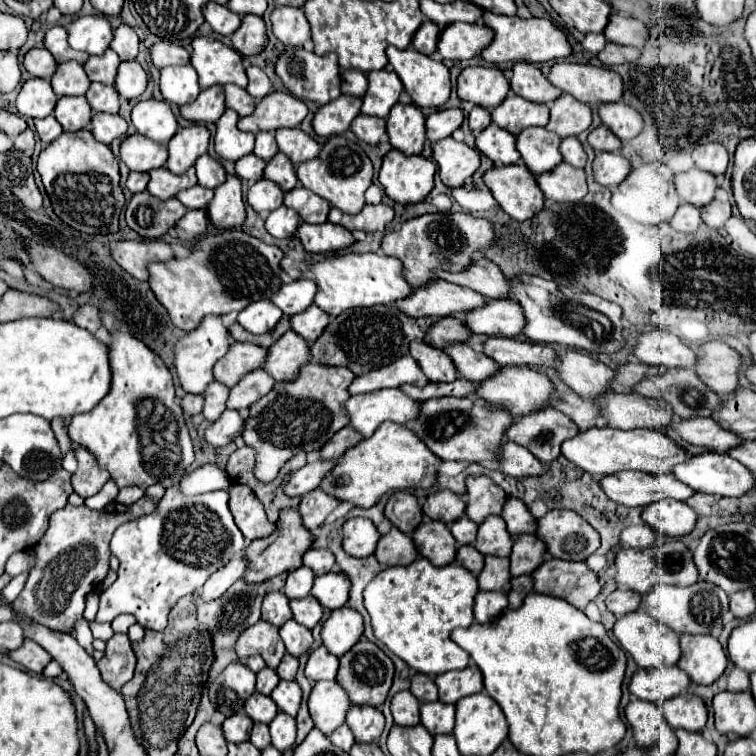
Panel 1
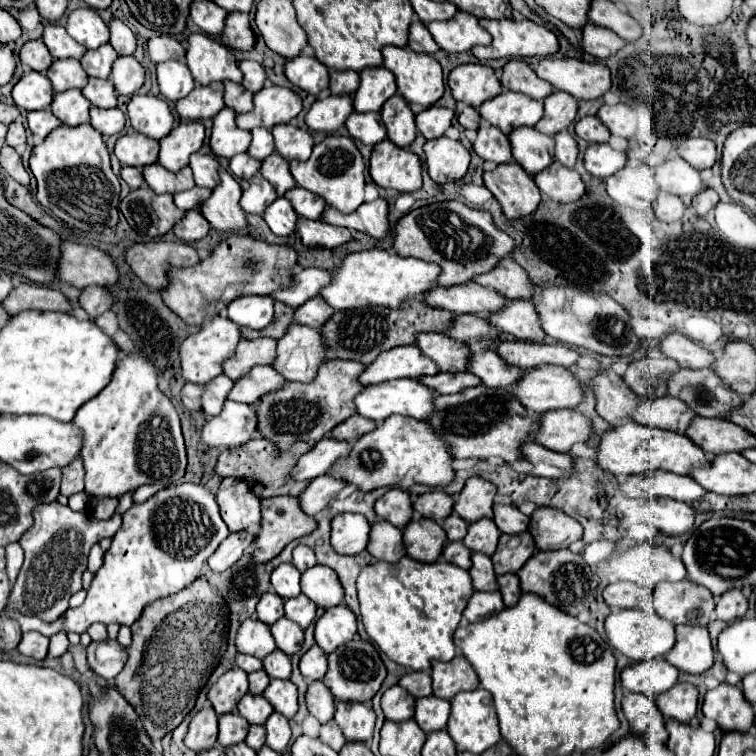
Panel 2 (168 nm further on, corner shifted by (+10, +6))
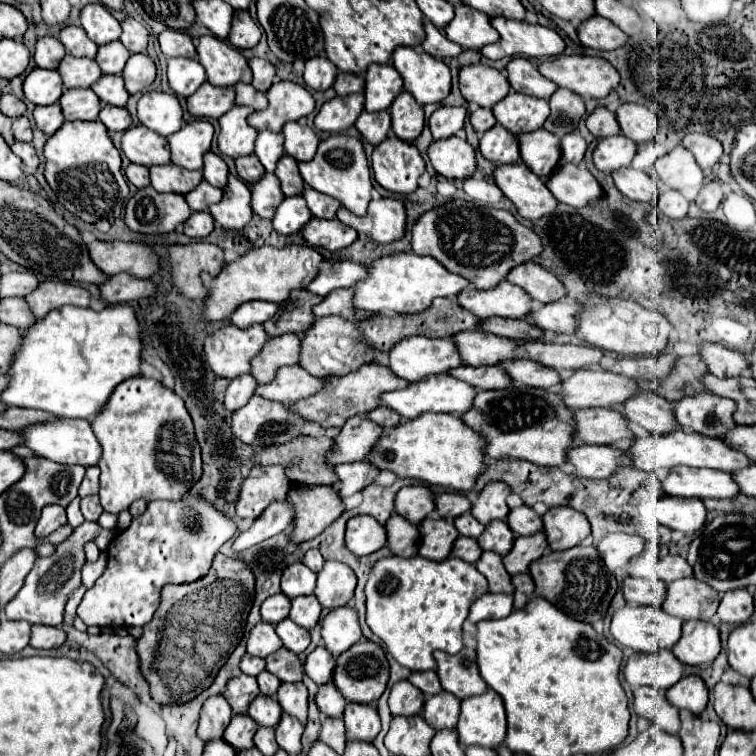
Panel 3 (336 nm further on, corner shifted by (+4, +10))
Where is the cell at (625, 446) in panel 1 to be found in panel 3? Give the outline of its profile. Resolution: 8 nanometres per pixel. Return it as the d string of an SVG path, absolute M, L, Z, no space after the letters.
M677 430L673 434L665 436L647 436L647 438L635 438L635 444L629 448L629 454L633 458L633 466L645 472L667 472L675 466L691 466L691 468L715 468L715 470L739 470L751 464L751 460L733 448L727 448L727 444L719 438L709 438L695 432Z

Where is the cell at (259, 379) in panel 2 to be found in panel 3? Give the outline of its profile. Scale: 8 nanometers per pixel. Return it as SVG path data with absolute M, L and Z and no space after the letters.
M295 364L295 366L283 366L279 370L279 376L271 384L261 384L255 392L267 400L293 406L295 402L323 390L325 384L327 384L325 378L315 378Z

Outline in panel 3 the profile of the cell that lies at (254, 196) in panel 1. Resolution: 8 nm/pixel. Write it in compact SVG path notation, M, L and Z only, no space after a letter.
M265 174L259 182L255 182L251 186L253 190L253 198L251 198L251 208L255 214L259 214L261 218L271 220L277 206L281 204L281 200L285 198L281 188L279 188L279 180L275 174Z

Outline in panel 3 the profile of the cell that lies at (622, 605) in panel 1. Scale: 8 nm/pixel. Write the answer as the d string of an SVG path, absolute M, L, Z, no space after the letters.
M627 578L623 582L623 596L627 604L639 606L639 604L649 604L649 606L663 606L665 600L665 584L655 578L655 580L645 580L645 578Z

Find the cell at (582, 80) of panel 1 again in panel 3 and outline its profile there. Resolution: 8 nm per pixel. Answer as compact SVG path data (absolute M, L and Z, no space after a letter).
M557 56L553 60L547 60L539 66L539 72L553 80L557 86L569 88L577 92L581 98L605 98L617 84L619 84L619 74L617 70L603 58L599 56Z

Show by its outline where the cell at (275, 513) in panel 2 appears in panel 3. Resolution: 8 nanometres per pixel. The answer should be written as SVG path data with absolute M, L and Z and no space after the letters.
M295 486L287 498L295 508L291 538L297 544L319 536L345 512L339 492L331 486Z

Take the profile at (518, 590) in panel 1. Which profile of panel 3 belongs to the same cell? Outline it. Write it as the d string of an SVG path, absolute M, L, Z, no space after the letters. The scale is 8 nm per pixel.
M517 574L513 576L513 586L515 586L515 608L525 608L525 604L531 600L535 584L529 574Z

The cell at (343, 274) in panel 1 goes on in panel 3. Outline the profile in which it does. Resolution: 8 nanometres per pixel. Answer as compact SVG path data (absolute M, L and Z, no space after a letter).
M401 252L383 256L371 264L371 276L361 280L355 290L355 308L369 310L375 314L419 314L431 306L437 296L455 298L471 282L443 268L431 256L417 256L415 252Z

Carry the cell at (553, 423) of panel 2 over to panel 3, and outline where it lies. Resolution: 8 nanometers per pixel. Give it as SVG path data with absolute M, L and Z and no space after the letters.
M587 408L575 410L577 442L585 444L617 444L633 440L633 432L627 428L621 412L611 408Z

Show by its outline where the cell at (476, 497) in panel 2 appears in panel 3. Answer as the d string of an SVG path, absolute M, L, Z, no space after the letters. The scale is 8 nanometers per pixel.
M491 482L483 488L479 494L477 504L473 504L471 514L481 524L491 524L491 520L505 520L509 514L507 496L511 494L511 488L505 482Z

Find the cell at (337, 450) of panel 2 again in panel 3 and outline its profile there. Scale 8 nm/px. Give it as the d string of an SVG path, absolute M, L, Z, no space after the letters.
M365 416L349 418L341 428L341 434L335 438L335 448L327 454L327 460L333 466L363 460L365 456L369 456L383 434L385 430Z

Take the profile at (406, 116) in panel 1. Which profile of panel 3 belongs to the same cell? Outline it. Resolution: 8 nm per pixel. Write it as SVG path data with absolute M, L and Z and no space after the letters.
M401 92L391 104L391 128L397 138L413 142L425 126L423 108L409 92Z

